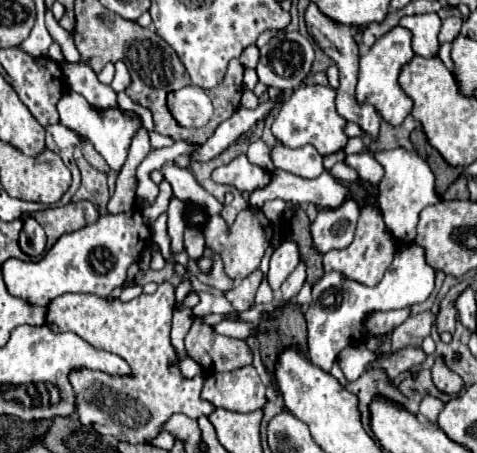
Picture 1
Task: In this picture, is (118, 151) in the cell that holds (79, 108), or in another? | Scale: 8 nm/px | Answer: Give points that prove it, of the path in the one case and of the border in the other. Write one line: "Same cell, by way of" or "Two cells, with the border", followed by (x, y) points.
Same cell, by way of (106, 132), (119, 146)

